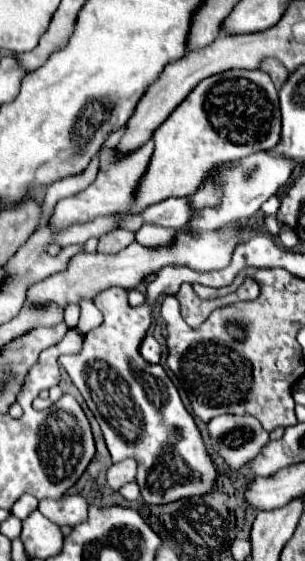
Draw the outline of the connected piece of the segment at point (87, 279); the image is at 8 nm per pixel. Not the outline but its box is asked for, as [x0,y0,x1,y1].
[28,219,258,309]

